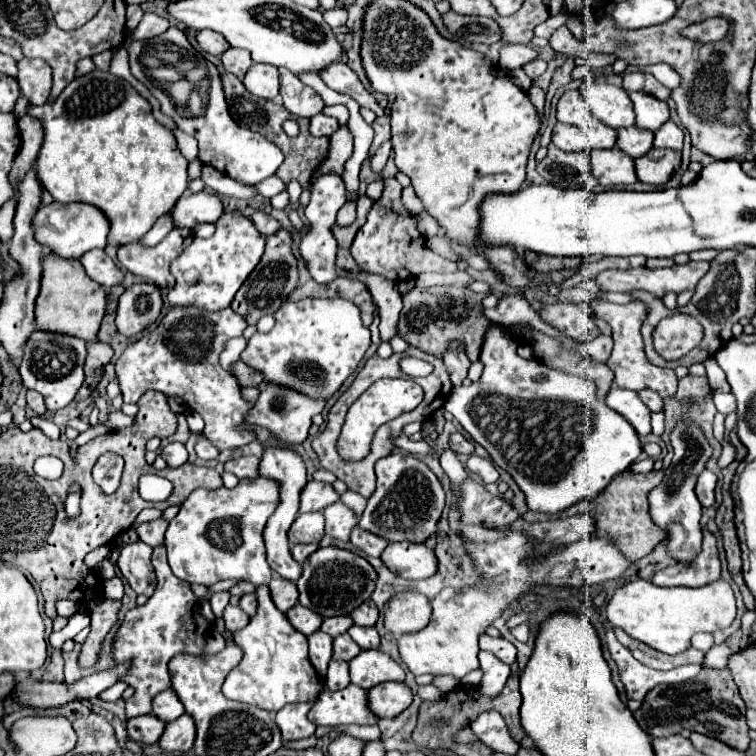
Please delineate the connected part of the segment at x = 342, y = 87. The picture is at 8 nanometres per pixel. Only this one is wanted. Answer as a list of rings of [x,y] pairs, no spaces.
[[[330,64],[326,70],[320,72],[320,78],[336,92],[340,94],[348,94],[350,98],[354,98],[360,106],[370,108],[376,116],[384,116],[384,108],[380,108],[380,104],[376,102],[376,98],[362,86],[360,78],[356,76],[354,70],[350,70],[346,64]]]

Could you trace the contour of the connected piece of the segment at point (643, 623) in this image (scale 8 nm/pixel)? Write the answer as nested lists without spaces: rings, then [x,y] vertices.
[[[632,580],[620,586],[606,606],[608,622],[622,628],[634,640],[664,654],[680,654],[696,632],[724,630],[736,618],[736,596],[726,580],[700,588],[660,588],[648,580]]]

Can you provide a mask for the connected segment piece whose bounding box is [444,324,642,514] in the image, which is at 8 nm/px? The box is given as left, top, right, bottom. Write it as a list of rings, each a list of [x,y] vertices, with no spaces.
[[[490,324],[480,352],[480,362],[484,364],[482,378],[476,384],[452,388],[444,410],[448,410],[462,428],[488,450],[492,460],[516,480],[526,494],[530,510],[556,514],[584,498],[596,498],[612,476],[624,472],[642,454],[642,446],[634,426],[596,398],[596,386],[590,380],[552,370],[538,360],[524,360],[518,356],[516,348],[518,340],[508,334],[506,328]]]

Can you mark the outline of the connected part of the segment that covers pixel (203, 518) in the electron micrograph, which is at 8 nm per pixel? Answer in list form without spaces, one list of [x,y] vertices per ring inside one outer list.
[[[264,476],[240,480],[236,488],[204,490],[196,488],[170,520],[166,530],[166,552],[172,572],[190,582],[212,586],[218,580],[238,578],[252,584],[268,584],[272,570],[266,562],[262,532],[268,518],[278,508],[278,482]]]

